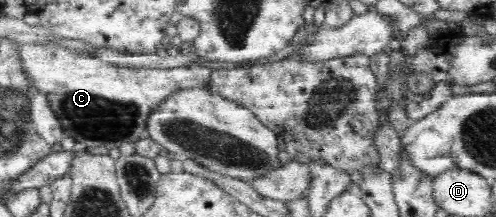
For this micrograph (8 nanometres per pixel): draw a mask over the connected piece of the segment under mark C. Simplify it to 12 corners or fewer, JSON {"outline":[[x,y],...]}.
{"outline":[[23,44],[79,147],[149,138],[148,117],[212,69],[111,65]]}

